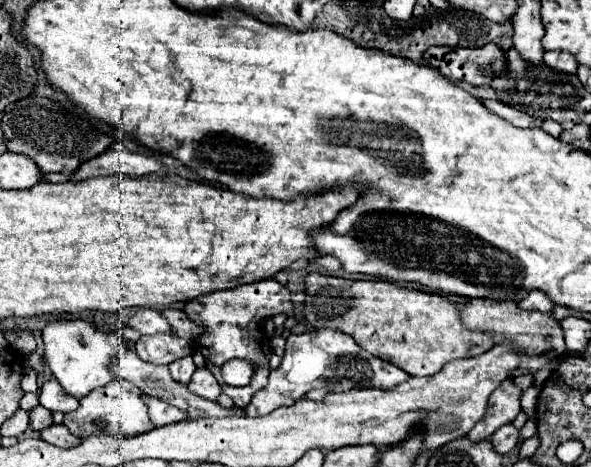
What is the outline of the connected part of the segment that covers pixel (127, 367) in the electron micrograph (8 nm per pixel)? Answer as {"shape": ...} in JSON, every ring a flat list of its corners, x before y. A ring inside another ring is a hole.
{"shape":[[129,347,125,351,125,355,121,359,117,359,113,363,113,373,133,385,137,385,143,393,149,393,151,397,157,397,169,405,175,405,179,407,181,411,187,411,191,419,199,419,199,417,243,417,245,411,239,409,239,407,231,407,231,409,225,409,221,407,219,403,213,403,209,399,203,399,203,397,197,397,193,393,189,393,189,389,177,381,173,381,173,377,169,375,169,369,167,367,161,367,161,365,149,365,145,361,141,361,137,357,137,353,133,353,133,347]]}

